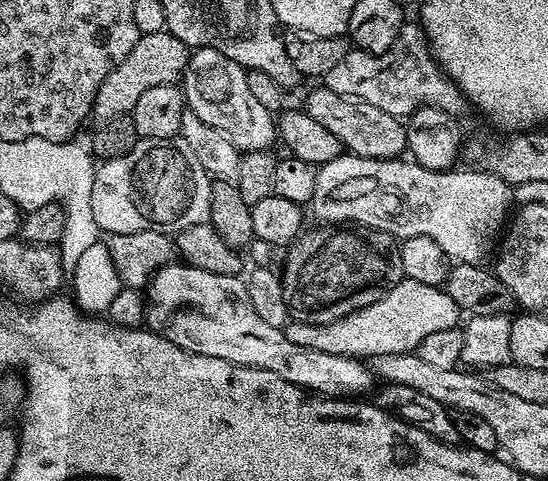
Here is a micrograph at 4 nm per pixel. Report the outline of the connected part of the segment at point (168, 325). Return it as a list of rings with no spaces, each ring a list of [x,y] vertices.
[[[187,263],[163,265],[153,273],[146,285],[146,325],[152,332],[168,341],[173,341],[187,353],[210,355],[214,359],[226,359],[235,365],[249,365],[259,369],[269,369],[282,379],[299,385],[316,395],[337,399],[356,399],[368,388],[373,388],[374,374],[363,360],[342,355],[330,355],[326,351],[316,351],[310,347],[298,347],[298,343],[290,343],[283,329],[270,327],[264,322],[258,311],[254,311],[254,303],[250,303],[247,284],[239,276],[227,277],[214,275],[205,269],[195,269]]]

